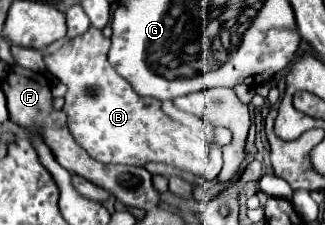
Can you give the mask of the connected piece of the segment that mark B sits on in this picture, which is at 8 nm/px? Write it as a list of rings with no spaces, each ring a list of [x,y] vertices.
[[[90,26],[84,34],[68,40],[58,52],[46,54],[44,64],[46,70],[52,72],[60,82],[68,86],[66,92],[66,104],[64,112],[68,116],[68,126],[76,142],[98,162],[102,164],[134,164],[144,166],[146,162],[164,162],[172,164],[176,168],[202,174],[202,168],[208,158],[208,144],[202,142],[196,132],[192,132],[188,126],[172,120],[166,116],[160,108],[160,102],[154,98],[138,96],[136,90],[132,90],[130,82],[124,80],[108,62],[108,50],[110,50],[110,38],[104,38],[102,32],[94,26]]]

